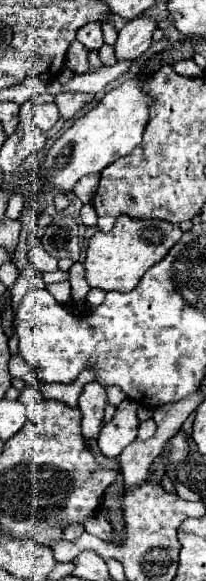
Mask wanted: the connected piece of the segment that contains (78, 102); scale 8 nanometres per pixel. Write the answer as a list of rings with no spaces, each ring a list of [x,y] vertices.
[[[66,92],[56,96],[56,104],[64,120],[74,118],[82,108],[86,108],[92,102],[94,102],[94,94],[86,94],[86,92]]]

